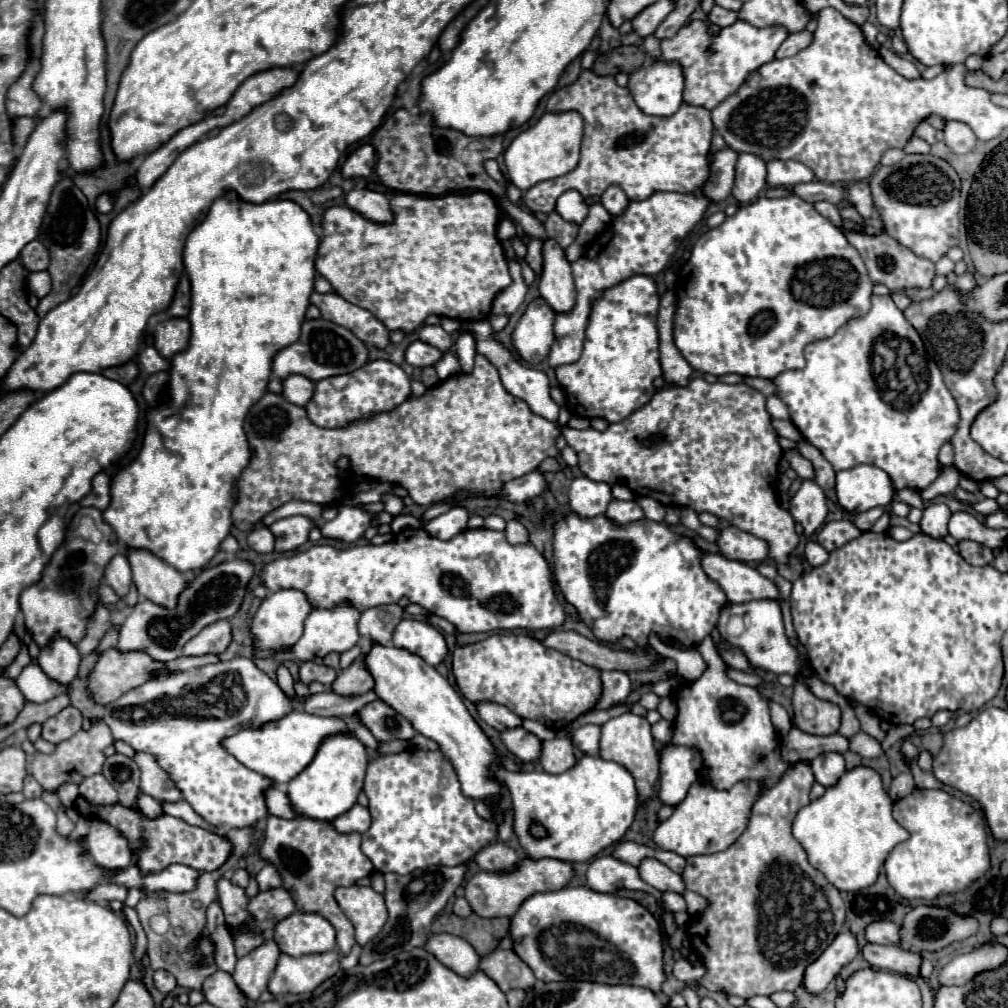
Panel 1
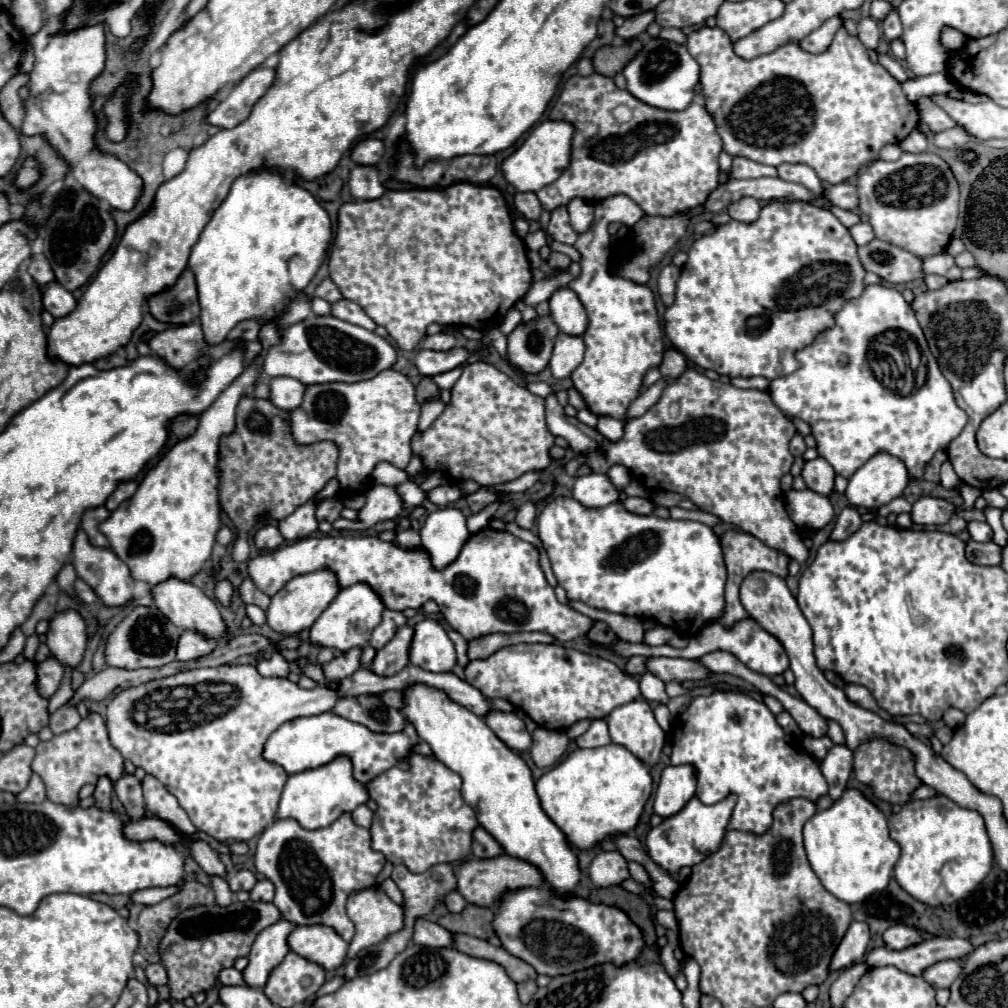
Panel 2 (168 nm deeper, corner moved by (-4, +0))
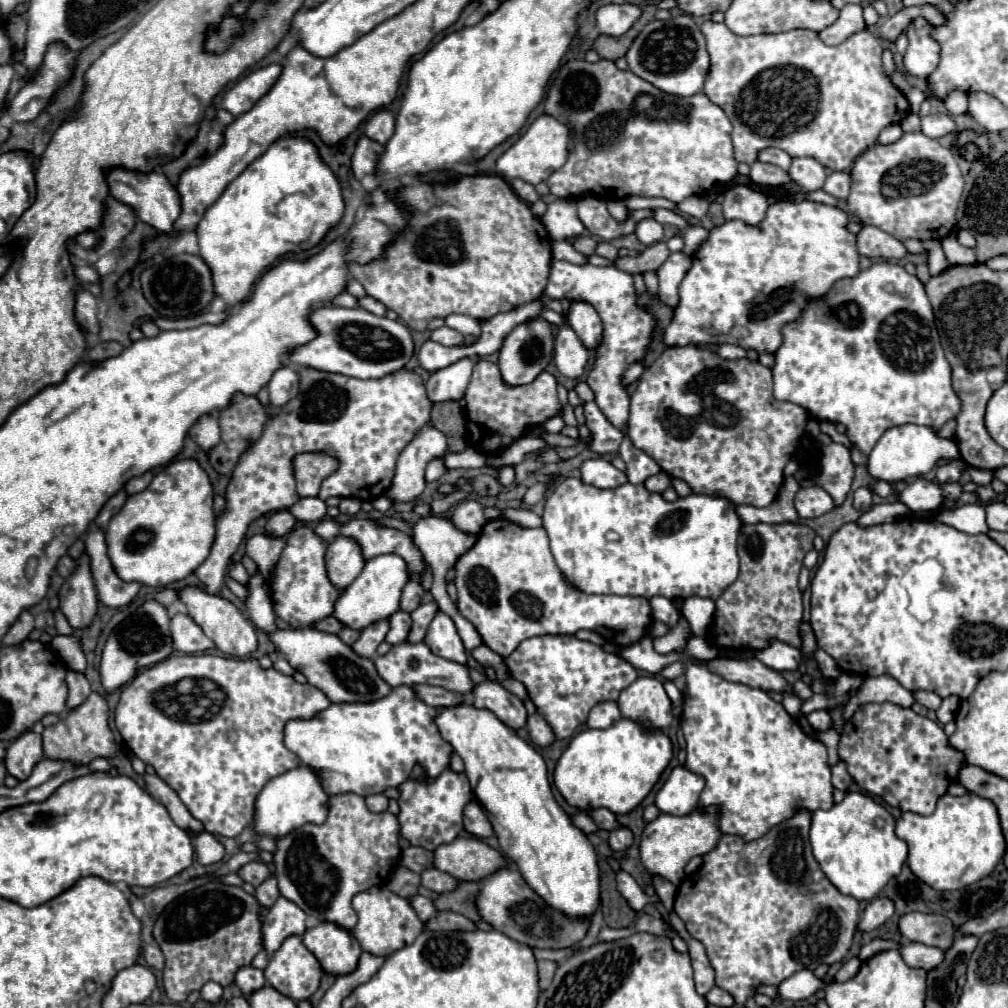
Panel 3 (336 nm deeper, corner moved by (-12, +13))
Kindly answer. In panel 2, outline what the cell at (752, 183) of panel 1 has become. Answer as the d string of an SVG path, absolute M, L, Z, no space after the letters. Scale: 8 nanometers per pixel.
M740 198L738 202L732 202L728 206L728 214L732 220L738 220L738 222L744 222L744 224L750 224L758 218L760 214L760 202L756 198Z

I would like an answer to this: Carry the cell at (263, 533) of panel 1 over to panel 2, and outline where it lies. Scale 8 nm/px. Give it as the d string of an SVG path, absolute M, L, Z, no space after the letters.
M268 522L268 524L264 524L264 526L256 532L254 542L256 542L256 546L258 546L260 550L274 550L274 548L278 548L278 546L284 544L284 536L280 534L280 530L278 530L276 524Z

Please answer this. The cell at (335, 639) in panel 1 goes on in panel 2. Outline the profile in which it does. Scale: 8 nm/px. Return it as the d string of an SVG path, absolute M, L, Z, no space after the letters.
M358 582L358 584L352 584L348 588L342 588L340 594L334 598L334 602L312 624L310 640L314 644L320 644L320 646L338 648L340 652L346 652L346 650L350 650L354 646L366 646L370 642L372 630L382 620L384 608L386 606L380 600L380 596L374 592L374 588L364 584L364 582Z

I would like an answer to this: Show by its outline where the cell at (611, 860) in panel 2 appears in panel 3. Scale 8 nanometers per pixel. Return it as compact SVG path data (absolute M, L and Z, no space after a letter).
M628 827L614 829L608 837L608 845L612 851L626 851L632 845L632 831Z

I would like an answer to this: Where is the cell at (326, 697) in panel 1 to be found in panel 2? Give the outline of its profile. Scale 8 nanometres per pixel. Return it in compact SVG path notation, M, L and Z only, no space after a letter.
M388 690L384 694L380 694L380 698L384 700L384 704L396 708L396 710L402 710L404 708L404 694L402 692L396 692L396 690Z

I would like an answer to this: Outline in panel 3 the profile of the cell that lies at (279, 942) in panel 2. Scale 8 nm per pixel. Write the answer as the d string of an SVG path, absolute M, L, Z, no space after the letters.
M278 897L274 907L268 909L268 915L262 923L262 939L266 953L272 955L286 937L302 935L304 931L306 931L306 913L296 903Z

